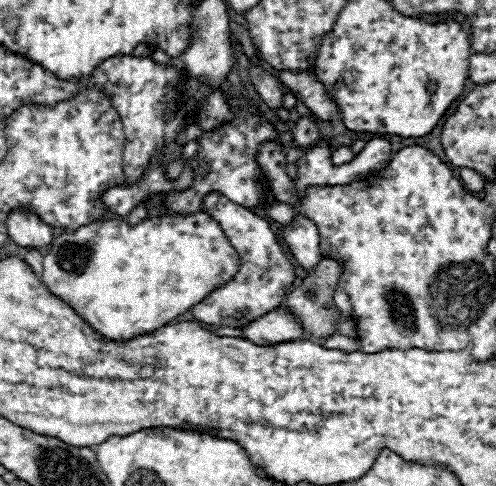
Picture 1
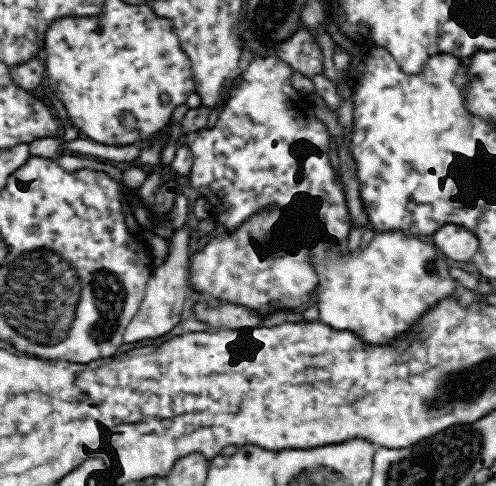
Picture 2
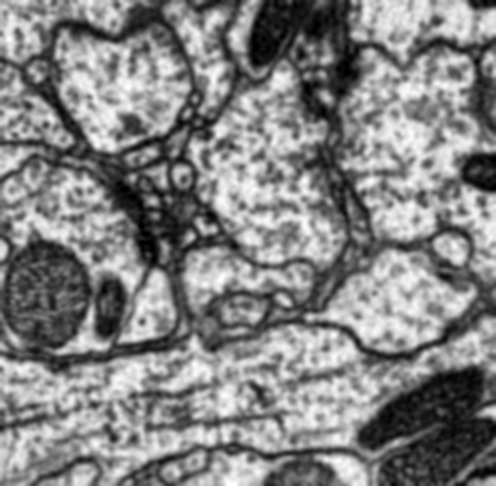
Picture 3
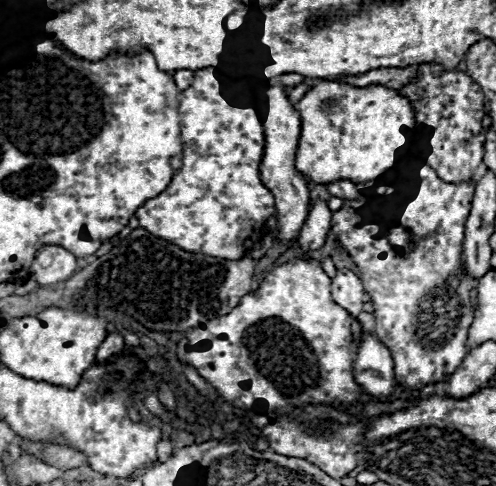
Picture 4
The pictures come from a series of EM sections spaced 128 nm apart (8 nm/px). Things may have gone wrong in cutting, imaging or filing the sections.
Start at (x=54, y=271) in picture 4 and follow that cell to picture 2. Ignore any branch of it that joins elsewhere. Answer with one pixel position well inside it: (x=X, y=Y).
(x=455, y=242)

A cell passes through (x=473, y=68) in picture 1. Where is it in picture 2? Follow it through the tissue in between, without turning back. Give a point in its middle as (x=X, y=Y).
(x=30, y=75)

